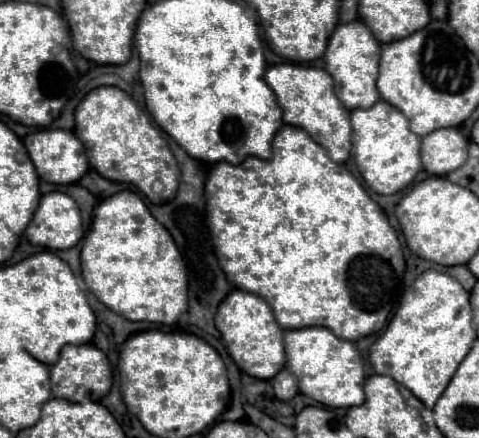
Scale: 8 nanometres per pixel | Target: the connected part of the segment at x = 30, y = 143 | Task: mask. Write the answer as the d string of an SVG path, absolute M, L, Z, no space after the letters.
M60 128L40 129L24 138L24 146L36 166L36 172L42 180L52 184L74 184L78 182L88 170L86 150L80 140L74 136L74 131Z

